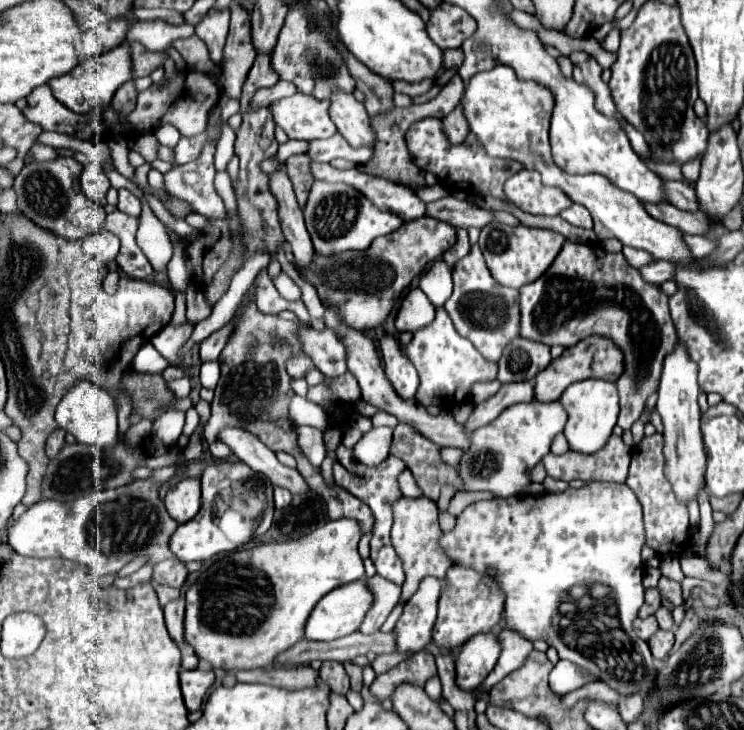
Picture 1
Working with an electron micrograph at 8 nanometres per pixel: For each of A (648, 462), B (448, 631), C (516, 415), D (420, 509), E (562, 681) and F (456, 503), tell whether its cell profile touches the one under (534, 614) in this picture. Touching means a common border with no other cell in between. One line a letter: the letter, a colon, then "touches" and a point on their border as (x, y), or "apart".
A: touches (642, 510)
B: touches (501, 591)
C: touches (509, 496)
D: touches (444, 551)
E: touches (578, 667)
F: touches (473, 503)

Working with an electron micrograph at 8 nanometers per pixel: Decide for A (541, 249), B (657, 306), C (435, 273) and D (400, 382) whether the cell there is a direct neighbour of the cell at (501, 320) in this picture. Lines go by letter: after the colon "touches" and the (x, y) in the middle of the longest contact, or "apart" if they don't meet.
A: touches (490, 271)
B: touches (519, 311)
C: touches (452, 287)
D: apart

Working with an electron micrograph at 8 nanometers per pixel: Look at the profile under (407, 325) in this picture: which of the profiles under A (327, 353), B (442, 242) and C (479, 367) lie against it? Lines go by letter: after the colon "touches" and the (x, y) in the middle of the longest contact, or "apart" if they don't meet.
A: apart
B: touches (406, 291)
C: touches (428, 323)

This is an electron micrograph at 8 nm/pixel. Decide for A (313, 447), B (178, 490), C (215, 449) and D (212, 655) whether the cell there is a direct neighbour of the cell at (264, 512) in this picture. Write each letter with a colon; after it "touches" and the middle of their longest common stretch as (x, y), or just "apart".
A: apart
B: touches (200, 503)
C: touches (221, 459)
D: touches (225, 552)

